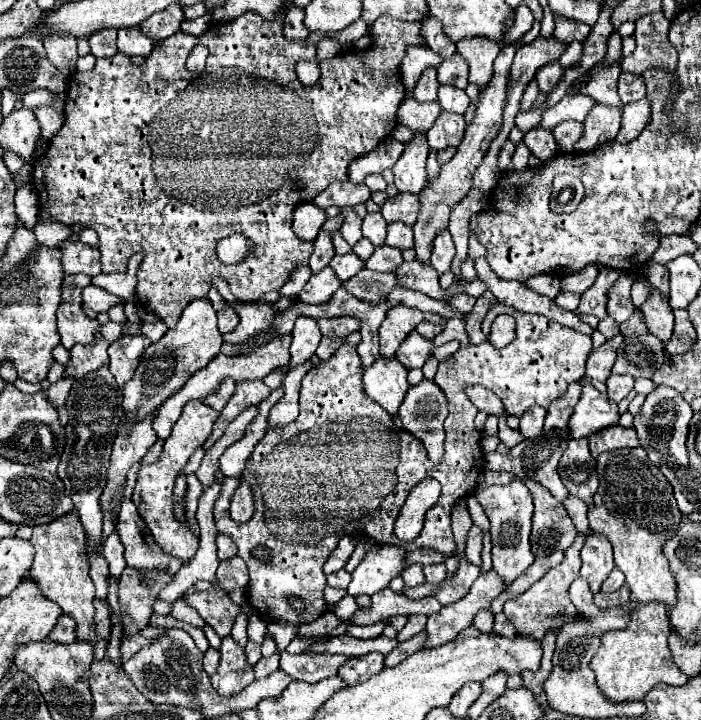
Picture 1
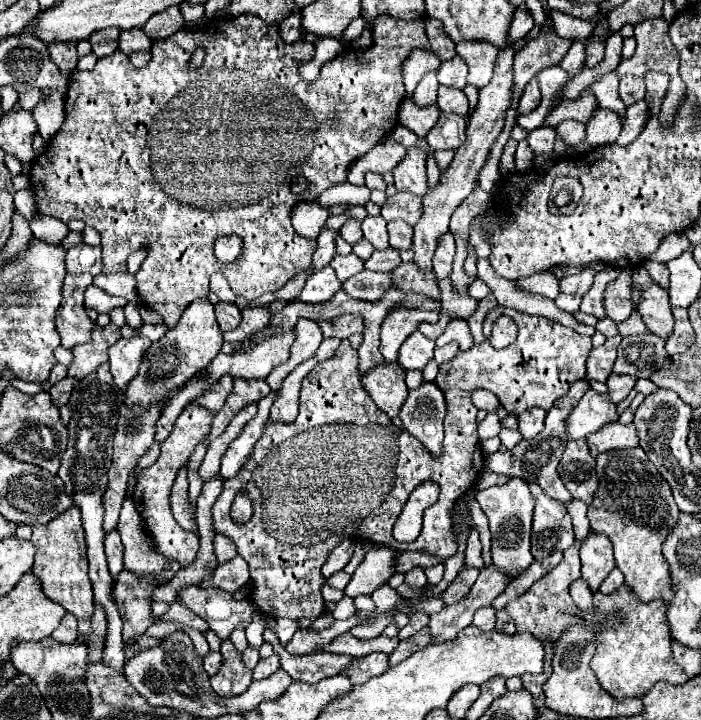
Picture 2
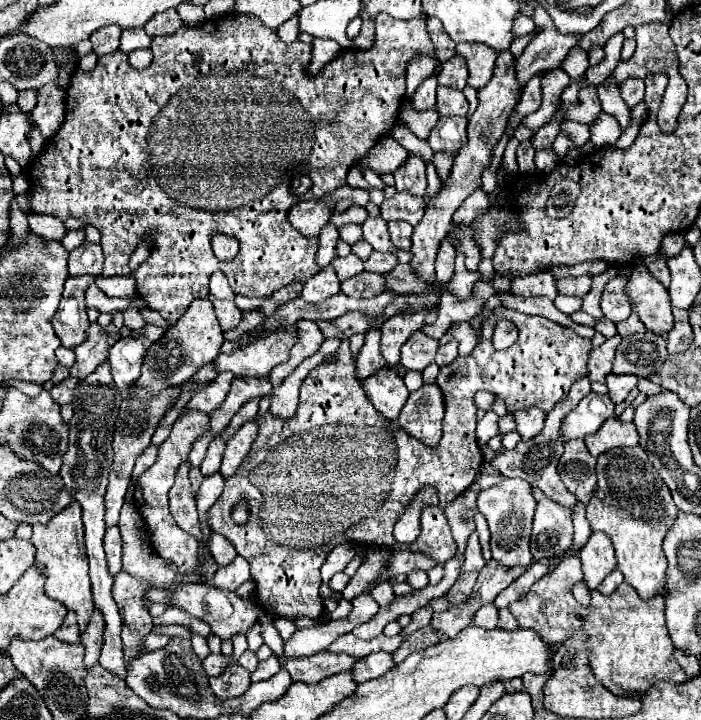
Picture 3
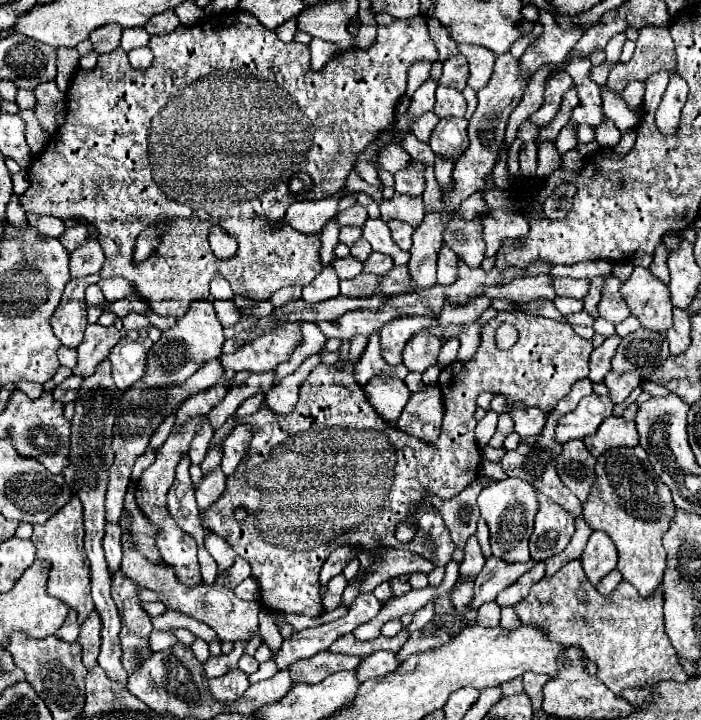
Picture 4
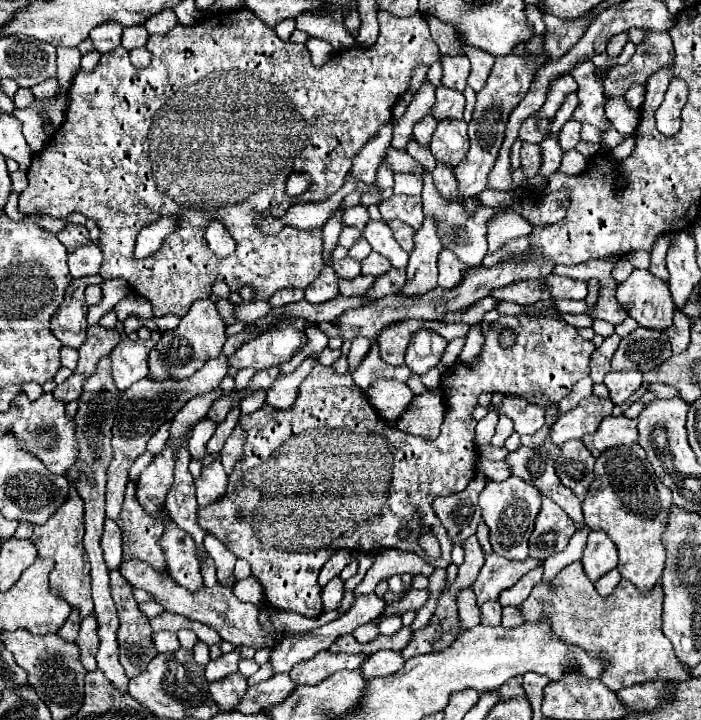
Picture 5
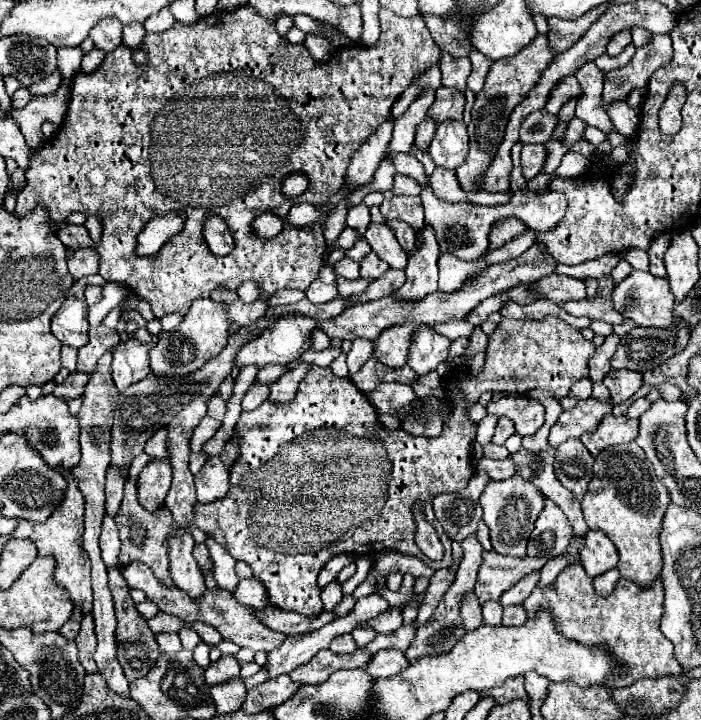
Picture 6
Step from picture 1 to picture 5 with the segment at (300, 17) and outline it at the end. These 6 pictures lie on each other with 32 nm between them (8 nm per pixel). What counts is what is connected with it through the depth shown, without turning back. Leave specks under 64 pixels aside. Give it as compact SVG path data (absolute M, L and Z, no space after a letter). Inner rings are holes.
M288 18L288 20L280 22L280 24L276 24L276 34L280 36L280 40L290 40L290 36L292 36L294 30L296 30L296 24L294 24L292 18Z

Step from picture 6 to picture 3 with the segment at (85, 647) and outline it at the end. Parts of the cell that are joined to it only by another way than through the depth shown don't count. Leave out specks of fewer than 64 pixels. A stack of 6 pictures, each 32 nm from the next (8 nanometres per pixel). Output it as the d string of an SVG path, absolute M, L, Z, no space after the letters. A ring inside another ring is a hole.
M96 608L90 616L90 622L88 622L88 628L86 632L80 636L80 642L86 646L86 666L94 666L98 664L98 658L100 658L100 644L104 644L104 616L100 616L100 610Z

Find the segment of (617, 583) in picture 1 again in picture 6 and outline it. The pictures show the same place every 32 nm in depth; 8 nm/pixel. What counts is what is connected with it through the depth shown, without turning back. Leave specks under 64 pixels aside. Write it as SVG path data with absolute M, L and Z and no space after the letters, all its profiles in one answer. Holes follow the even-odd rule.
M612 568L612 570L596 576L592 580L592 586L594 586L594 590L596 590L598 596L608 596L614 590L614 586L616 586L618 580L620 580L620 572L616 568Z

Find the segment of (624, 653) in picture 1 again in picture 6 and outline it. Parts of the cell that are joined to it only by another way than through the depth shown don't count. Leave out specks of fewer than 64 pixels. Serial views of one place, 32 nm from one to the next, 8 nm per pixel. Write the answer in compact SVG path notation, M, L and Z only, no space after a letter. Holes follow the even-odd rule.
M570 564L558 574L554 584L536 586L522 606L528 620L538 612L548 610L552 614L556 630L562 636L576 640L588 648L604 646L618 666L618 674L614 674L614 678L608 678L606 684L608 688L620 688L644 678L684 674L680 664L676 664L672 642L660 632L662 602L664 590L660 580L656 580L648 590L642 590L632 580L620 578L614 592L606 598L600 598L596 596L584 568L580 564Z

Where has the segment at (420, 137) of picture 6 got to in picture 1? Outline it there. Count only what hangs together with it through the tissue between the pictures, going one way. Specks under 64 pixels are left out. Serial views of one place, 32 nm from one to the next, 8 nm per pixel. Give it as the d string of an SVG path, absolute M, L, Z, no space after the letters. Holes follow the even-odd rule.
M408 96L398 108L398 122L408 126L410 130L426 132L426 130L430 130L430 126L434 124L434 120L440 112L442 112L442 108L440 108L438 100L432 100L428 104L420 104L412 96Z

